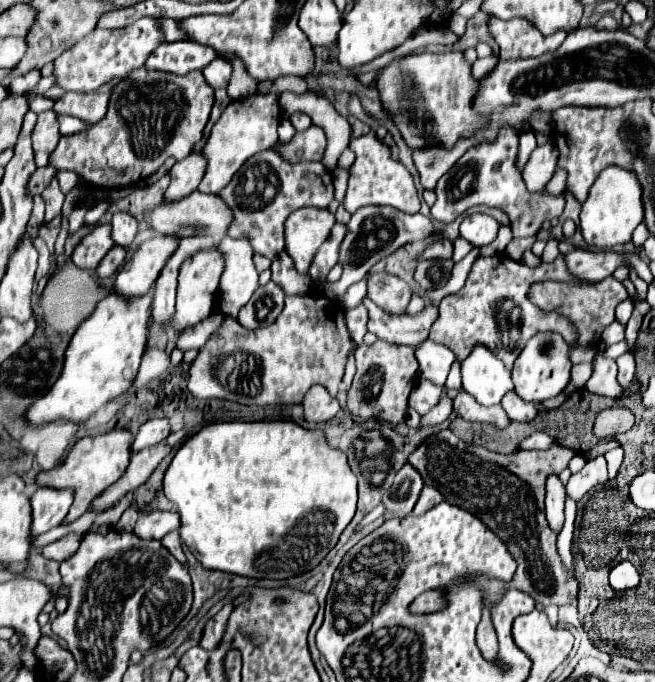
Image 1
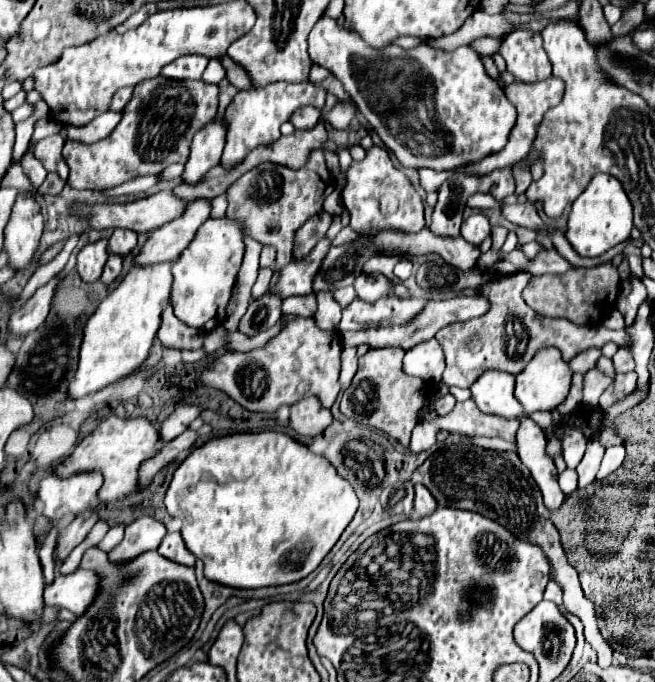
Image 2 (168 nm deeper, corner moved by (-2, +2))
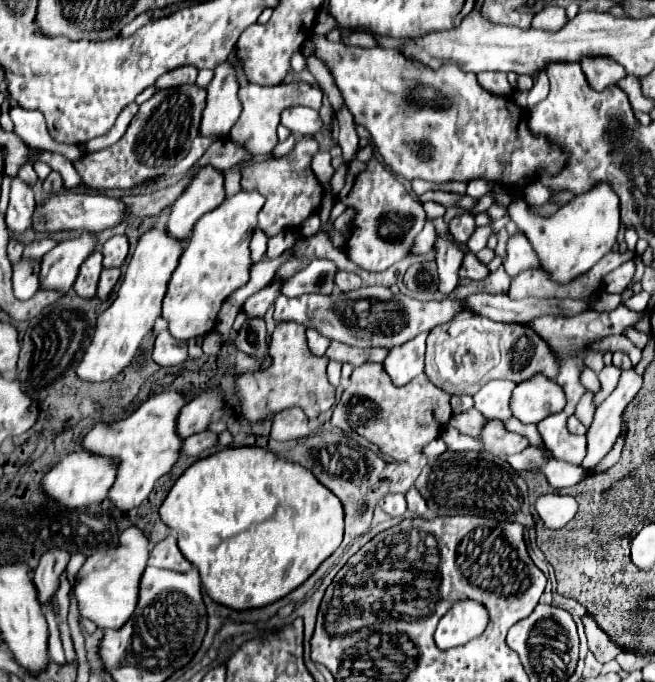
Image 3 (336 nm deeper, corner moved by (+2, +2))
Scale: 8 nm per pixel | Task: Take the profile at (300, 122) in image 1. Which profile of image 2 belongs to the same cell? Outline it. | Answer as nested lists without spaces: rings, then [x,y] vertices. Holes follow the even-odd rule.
[[[303,107],[303,109],[299,109],[291,115],[291,123],[293,123],[295,129],[311,129],[319,123],[319,115],[321,115],[319,109]]]

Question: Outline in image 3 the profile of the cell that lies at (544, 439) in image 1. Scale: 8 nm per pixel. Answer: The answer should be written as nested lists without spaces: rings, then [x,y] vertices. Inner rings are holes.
[[[447,427],[447,431],[443,431],[443,441],[447,443],[447,447],[449,449],[453,449],[453,451],[463,451],[463,449],[467,449],[467,451],[481,451],[483,449],[483,443],[479,443],[477,439],[473,439],[473,437],[467,437],[467,435],[461,435],[457,429],[453,429],[453,427]]]

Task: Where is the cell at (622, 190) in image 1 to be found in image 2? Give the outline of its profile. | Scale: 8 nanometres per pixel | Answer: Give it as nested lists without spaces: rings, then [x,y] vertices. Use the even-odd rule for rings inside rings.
[[[597,173],[587,189],[575,199],[573,209],[569,213],[567,223],[567,241],[575,247],[575,251],[583,257],[597,257],[611,249],[613,245],[629,239],[633,229],[633,207],[627,199],[627,193],[623,191],[623,185],[619,179],[607,173]]]

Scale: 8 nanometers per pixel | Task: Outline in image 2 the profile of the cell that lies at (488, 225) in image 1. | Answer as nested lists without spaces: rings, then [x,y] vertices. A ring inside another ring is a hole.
[[[475,213],[469,219],[463,221],[461,225],[461,235],[471,243],[471,245],[481,245],[489,235],[491,235],[491,223],[485,213]]]

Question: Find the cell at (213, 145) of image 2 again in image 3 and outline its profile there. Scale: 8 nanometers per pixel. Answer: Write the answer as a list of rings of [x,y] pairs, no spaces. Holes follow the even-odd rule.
[[[223,61],[213,69],[213,79],[207,85],[207,107],[203,111],[201,135],[227,137],[227,131],[241,115],[241,103],[237,97],[237,71],[229,61]]]

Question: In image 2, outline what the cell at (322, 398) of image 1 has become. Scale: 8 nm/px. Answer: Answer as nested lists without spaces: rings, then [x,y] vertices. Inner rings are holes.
[[[311,395],[311,397],[301,399],[299,403],[295,403],[291,407],[291,419],[289,421],[291,421],[291,427],[299,435],[315,437],[331,425],[333,415],[331,415],[331,409],[327,409],[319,403],[319,397]]]

